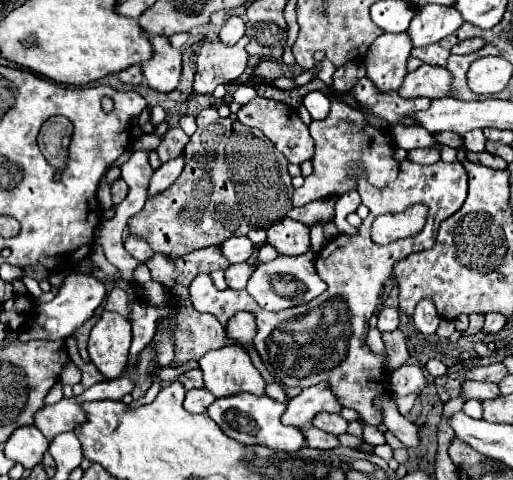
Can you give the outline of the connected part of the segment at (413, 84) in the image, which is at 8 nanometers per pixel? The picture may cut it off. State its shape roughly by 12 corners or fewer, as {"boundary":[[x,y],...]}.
{"boundary":[[421,65],[407,73],[399,95],[405,99],[447,97],[451,73]]}

